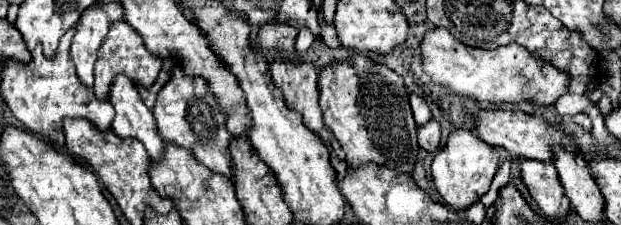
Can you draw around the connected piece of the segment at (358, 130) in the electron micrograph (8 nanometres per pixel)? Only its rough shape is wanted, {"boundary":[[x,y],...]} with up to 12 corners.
{"boundary":[[354,55],[320,71],[348,167],[408,175],[420,147],[400,75]]}

